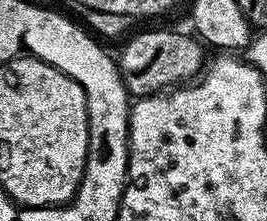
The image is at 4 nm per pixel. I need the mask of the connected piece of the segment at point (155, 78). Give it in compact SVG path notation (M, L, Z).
M155 28L152 32L136 31L131 41L117 52L119 76L132 97L153 96L164 90L194 81L204 71L204 45L194 35Z

